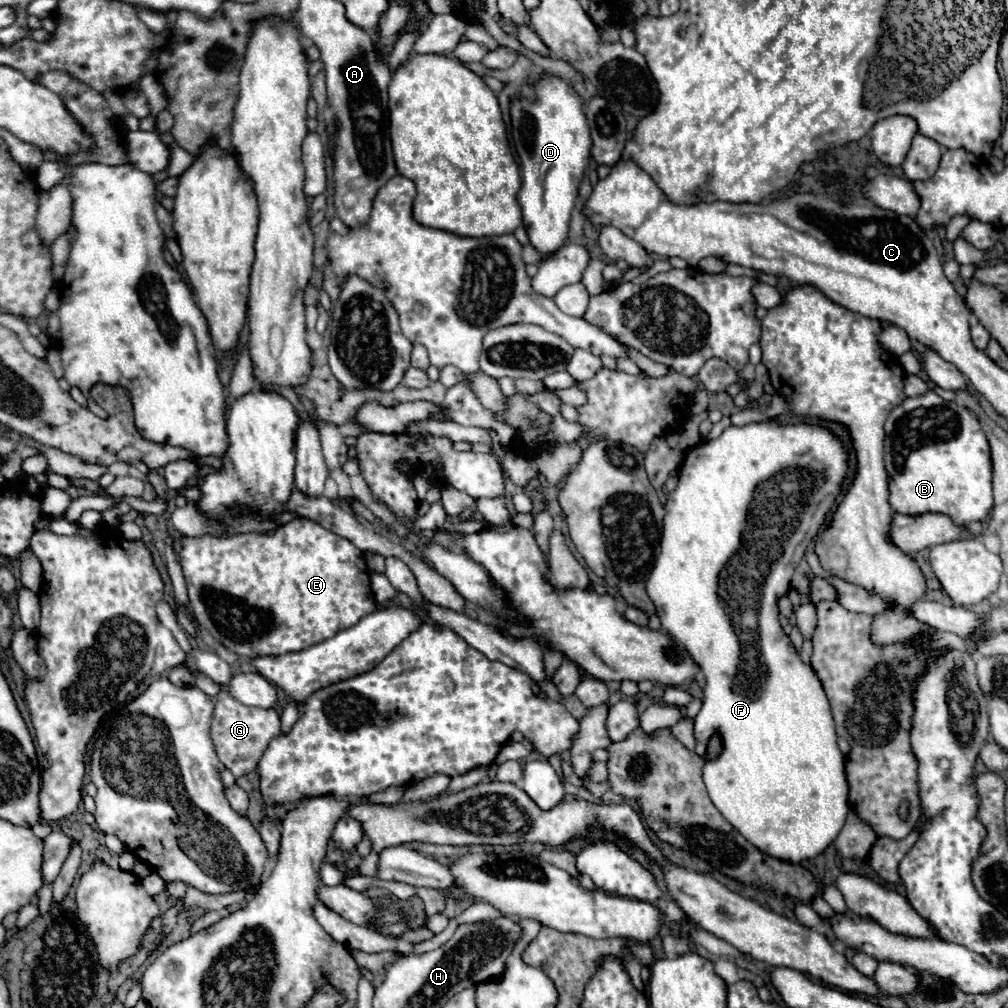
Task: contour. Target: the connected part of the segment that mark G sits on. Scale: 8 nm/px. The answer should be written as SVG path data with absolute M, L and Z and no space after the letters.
M226 689L216 695L216 707L212 717L212 741L216 747L216 755L226 769L232 771L234 777L248 775L256 769L260 757L268 749L270 741L280 733L280 715L274 707L248 707L236 701Z

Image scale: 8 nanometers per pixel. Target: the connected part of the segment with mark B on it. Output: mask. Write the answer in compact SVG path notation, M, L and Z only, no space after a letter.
M934 391L918 397L908 397L886 421L886 471L890 477L890 505L902 515L920 513L944 513L954 519L956 525L970 521L984 521L994 505L992 501L992 463L988 439L982 425L970 411L954 401L944 401Z

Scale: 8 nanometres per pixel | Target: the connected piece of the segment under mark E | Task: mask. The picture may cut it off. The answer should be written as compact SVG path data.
M294 517L290 523L280 525L276 531L272 533L238 533L238 535L202 535L202 537L182 537L180 541L180 565L182 565L182 573L186 579L186 587L188 587L188 599L190 599L190 607L192 607L192 615L198 623L198 627L204 627L220 645L224 645L226 649L230 649L232 653L236 653L238 657L244 659L254 659L254 657L262 657L262 655L284 655L284 653L292 653L292 651L302 651L308 649L324 639L334 637L338 631L354 627L364 615L378 611L378 603L372 595L370 589L370 573L364 561L364 553L352 545L348 539L320 527L318 523L304 519L304 517Z

